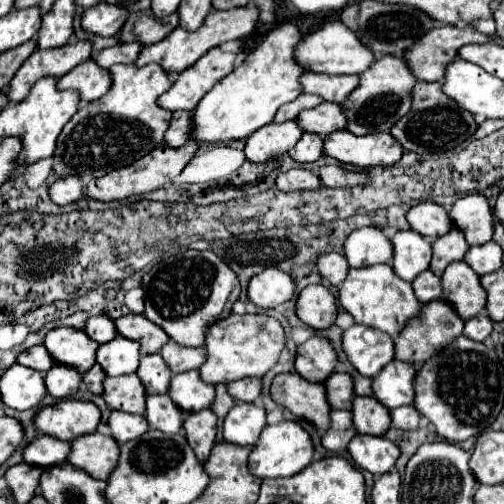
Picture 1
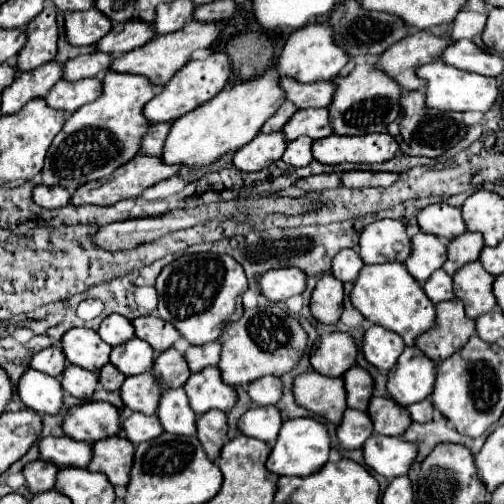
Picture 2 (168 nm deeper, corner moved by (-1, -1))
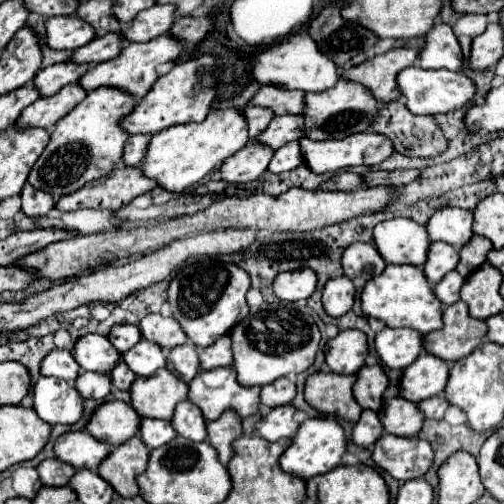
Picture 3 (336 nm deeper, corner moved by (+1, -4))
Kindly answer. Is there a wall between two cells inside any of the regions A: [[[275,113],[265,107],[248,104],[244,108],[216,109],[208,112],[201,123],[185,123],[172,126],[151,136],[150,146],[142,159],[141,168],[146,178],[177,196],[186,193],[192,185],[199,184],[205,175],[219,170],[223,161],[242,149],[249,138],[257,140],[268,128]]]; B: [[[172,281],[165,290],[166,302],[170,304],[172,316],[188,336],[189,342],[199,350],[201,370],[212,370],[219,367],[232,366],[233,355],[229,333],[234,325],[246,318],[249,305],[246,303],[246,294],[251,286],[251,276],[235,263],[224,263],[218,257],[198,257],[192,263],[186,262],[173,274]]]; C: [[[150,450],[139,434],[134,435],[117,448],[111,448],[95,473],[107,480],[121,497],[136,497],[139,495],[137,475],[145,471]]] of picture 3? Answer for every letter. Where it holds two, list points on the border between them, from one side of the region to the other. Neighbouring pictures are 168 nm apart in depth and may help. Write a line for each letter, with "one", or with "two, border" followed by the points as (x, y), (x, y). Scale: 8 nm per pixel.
A: two, border (242, 109), (246, 123), (249, 137)
B: two, border (228, 335), (223, 334), (213, 343), (198, 349)
C: one

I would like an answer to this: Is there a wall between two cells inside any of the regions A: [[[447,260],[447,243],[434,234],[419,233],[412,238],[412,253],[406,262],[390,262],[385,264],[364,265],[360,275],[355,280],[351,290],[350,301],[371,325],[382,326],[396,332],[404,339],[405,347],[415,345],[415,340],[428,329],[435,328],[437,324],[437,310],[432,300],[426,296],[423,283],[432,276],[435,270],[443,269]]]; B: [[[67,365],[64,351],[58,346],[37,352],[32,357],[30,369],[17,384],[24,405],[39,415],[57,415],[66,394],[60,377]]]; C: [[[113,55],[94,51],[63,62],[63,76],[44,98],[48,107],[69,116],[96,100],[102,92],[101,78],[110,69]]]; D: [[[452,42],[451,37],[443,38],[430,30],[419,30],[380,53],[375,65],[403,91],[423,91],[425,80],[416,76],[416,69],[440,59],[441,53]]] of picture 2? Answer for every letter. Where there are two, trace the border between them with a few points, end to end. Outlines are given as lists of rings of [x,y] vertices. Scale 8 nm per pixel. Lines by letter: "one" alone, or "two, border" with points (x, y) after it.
A: two, border (402, 263), (407, 271), (422, 284)
B: two, border (30, 367), (45, 373), (59, 378)
C: two, border (100, 78), (98, 76), (81, 77), (73, 81), (62, 79)
D: one

